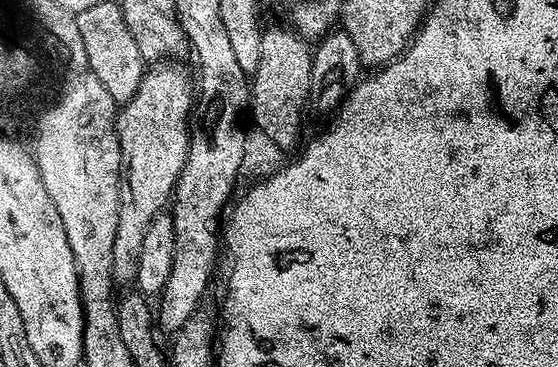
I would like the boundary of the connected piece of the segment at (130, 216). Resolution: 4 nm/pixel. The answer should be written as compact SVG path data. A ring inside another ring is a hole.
M180 63L149 68L134 99L123 102L116 114L120 148L120 210L112 248L112 280L117 286L135 282L139 252L148 225L169 204L176 180L186 163L190 114L194 109L194 81Z

